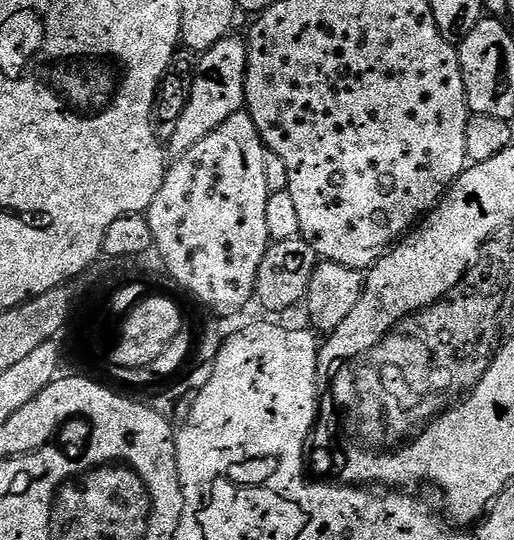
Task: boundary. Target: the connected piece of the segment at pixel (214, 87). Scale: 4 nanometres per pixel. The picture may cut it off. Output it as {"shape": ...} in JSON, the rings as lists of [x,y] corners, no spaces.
{"shape":[[[229,34],[219,40],[214,47],[199,57],[200,69],[192,80],[192,89],[188,92],[188,105],[184,113],[176,120],[176,129],[172,137],[166,140],[166,148],[173,157],[186,154],[194,142],[202,142],[206,134],[218,130],[226,118],[230,118],[245,107],[246,78],[248,77],[248,46],[236,34]]]}

